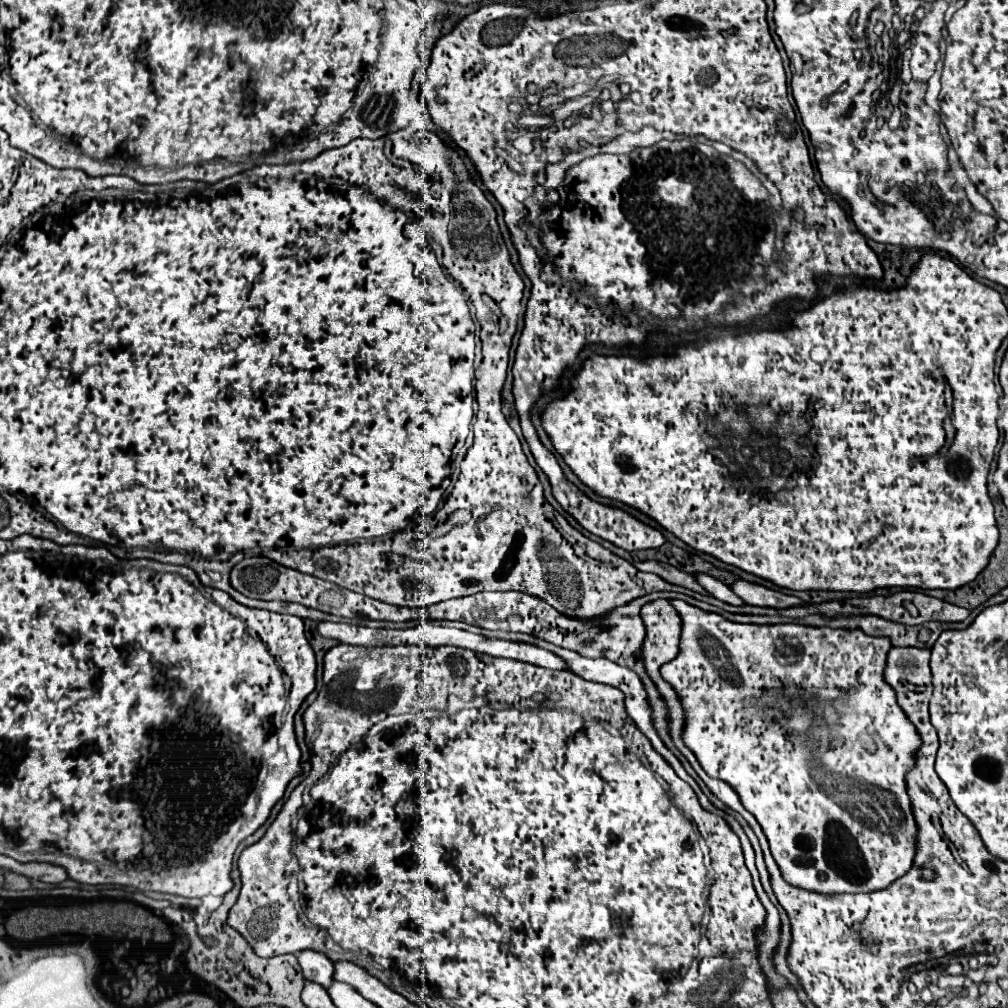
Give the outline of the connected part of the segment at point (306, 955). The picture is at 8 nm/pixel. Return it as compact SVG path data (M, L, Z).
M300 952L298 954L298 962L304 970L304 978L310 982L320 984L322 988L330 988L330 984L334 982L334 964L318 952Z

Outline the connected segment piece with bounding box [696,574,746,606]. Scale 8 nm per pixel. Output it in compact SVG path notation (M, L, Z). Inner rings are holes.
M696 574L696 578L700 580L700 584L702 584L714 598L718 598L718 600L722 600L722 602L726 602L726 604L732 604L732 606L744 606L744 604L746 604L740 596L736 596L736 594L734 594L726 584L722 584L720 580L716 580L716 578L708 576L708 574Z

